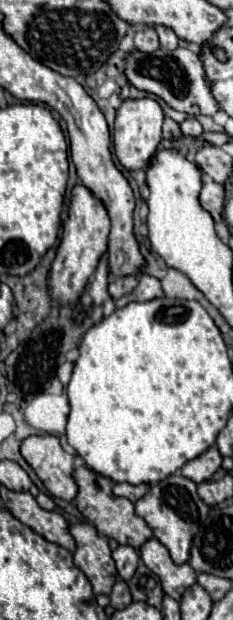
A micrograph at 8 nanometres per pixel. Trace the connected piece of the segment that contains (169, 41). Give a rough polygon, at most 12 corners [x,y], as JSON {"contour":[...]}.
{"contour":[[156,26],[162,48],[174,50],[178,36],[166,26]]}

